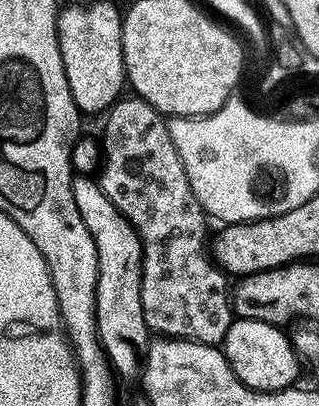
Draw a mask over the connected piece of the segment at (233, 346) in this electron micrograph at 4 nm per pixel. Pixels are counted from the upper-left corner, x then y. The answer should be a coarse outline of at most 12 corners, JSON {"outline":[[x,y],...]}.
{"outline":[[233,324],[223,344],[251,390],[291,390],[302,361],[278,326]]}

